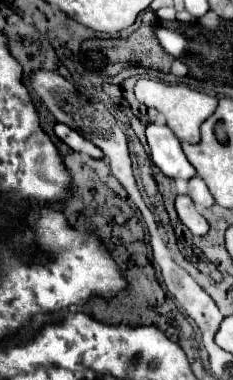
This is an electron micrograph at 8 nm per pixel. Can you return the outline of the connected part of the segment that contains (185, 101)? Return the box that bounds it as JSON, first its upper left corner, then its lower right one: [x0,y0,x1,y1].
[135,78,217,144]

